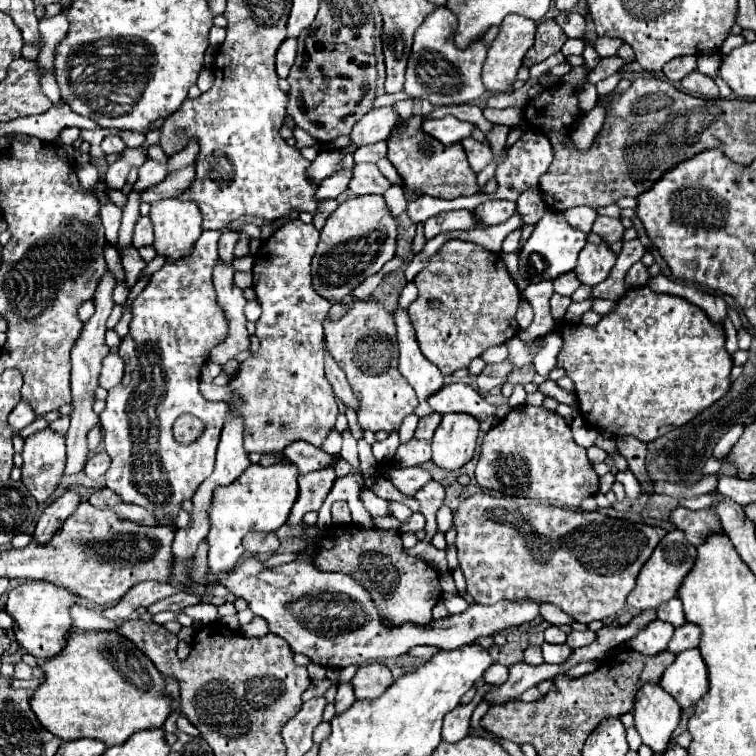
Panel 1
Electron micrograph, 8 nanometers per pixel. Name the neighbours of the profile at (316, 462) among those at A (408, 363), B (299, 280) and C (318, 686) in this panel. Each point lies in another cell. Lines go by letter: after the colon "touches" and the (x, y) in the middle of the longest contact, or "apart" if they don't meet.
A: apart
B: touches (302, 441)
C: apart

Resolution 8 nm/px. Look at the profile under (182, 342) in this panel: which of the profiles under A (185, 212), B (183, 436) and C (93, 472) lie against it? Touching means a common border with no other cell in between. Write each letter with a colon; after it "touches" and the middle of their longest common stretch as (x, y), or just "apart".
A: touches (190, 254)
B: touches (195, 439)
C: touches (109, 458)

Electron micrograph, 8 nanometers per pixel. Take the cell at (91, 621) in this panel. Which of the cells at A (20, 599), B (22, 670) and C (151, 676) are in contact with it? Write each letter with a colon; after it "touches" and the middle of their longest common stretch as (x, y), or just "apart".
A: touches (71, 615)
B: apart
C: touches (95, 630)

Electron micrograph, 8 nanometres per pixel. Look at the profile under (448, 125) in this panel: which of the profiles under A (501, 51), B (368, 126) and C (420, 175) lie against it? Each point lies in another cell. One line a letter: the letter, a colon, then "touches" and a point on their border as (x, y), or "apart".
A: apart
B: apart
C: touches (435, 138)

